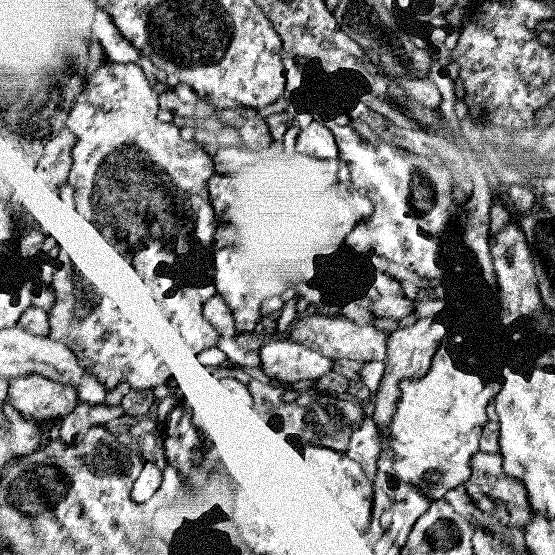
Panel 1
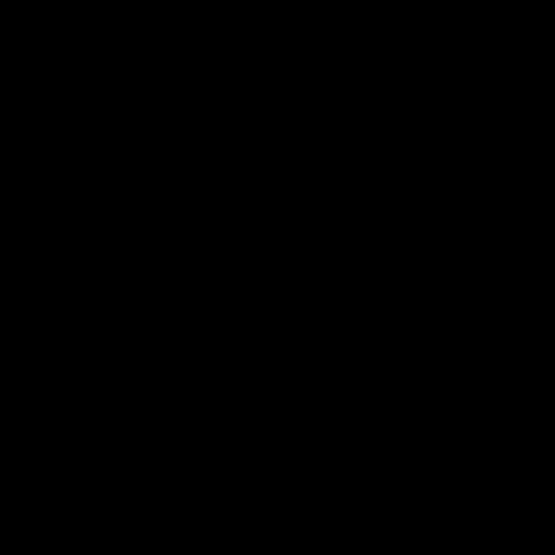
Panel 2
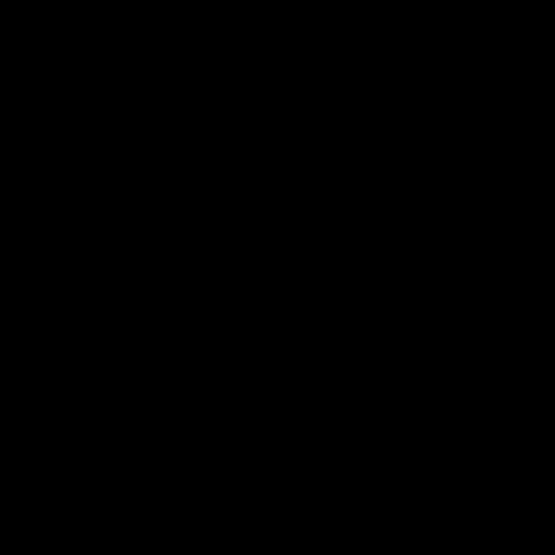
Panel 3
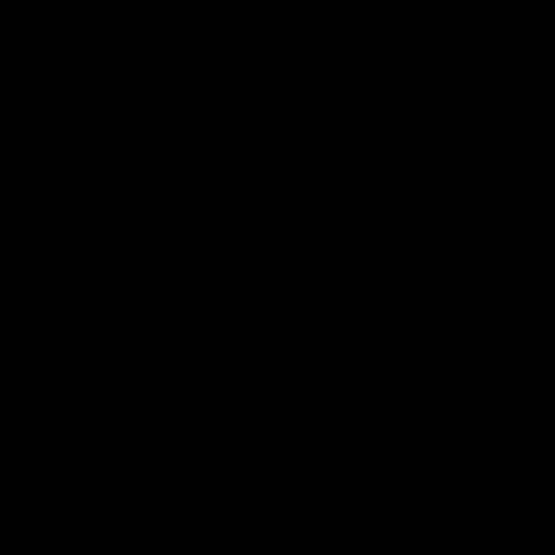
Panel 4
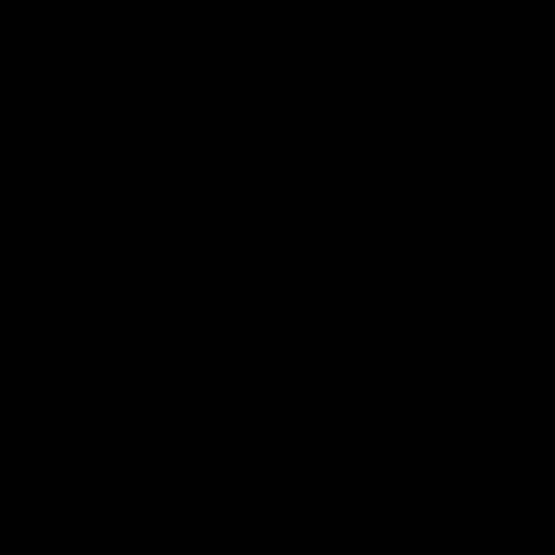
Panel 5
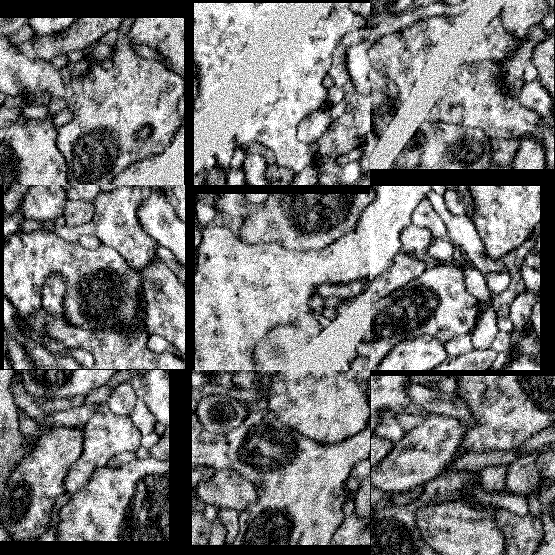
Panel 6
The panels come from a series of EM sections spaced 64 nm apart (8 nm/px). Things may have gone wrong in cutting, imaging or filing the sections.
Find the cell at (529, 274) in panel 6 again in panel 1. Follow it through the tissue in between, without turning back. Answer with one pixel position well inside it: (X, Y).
(7, 352)

